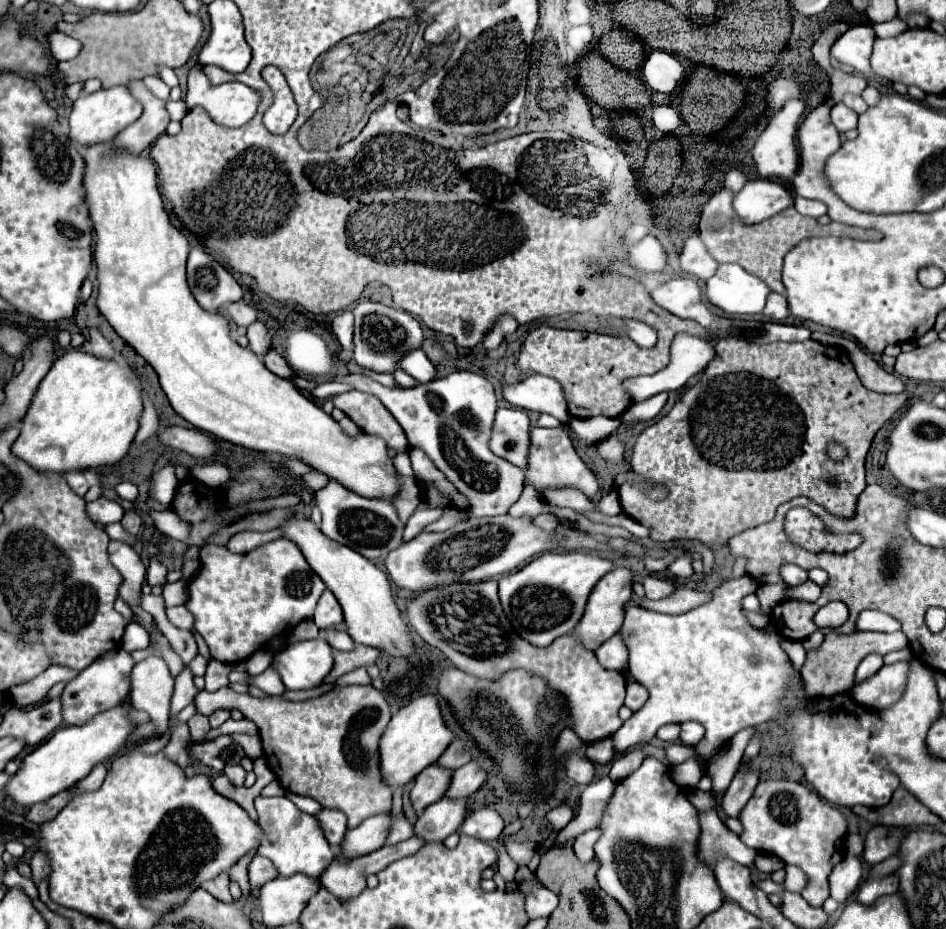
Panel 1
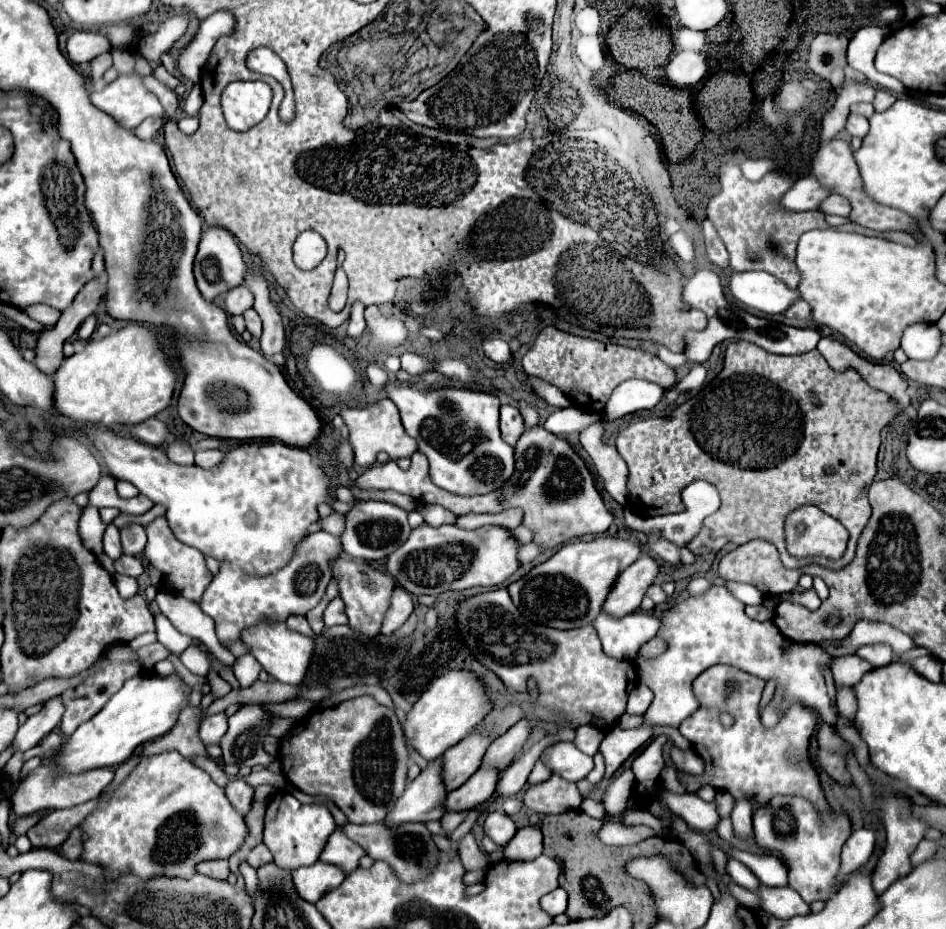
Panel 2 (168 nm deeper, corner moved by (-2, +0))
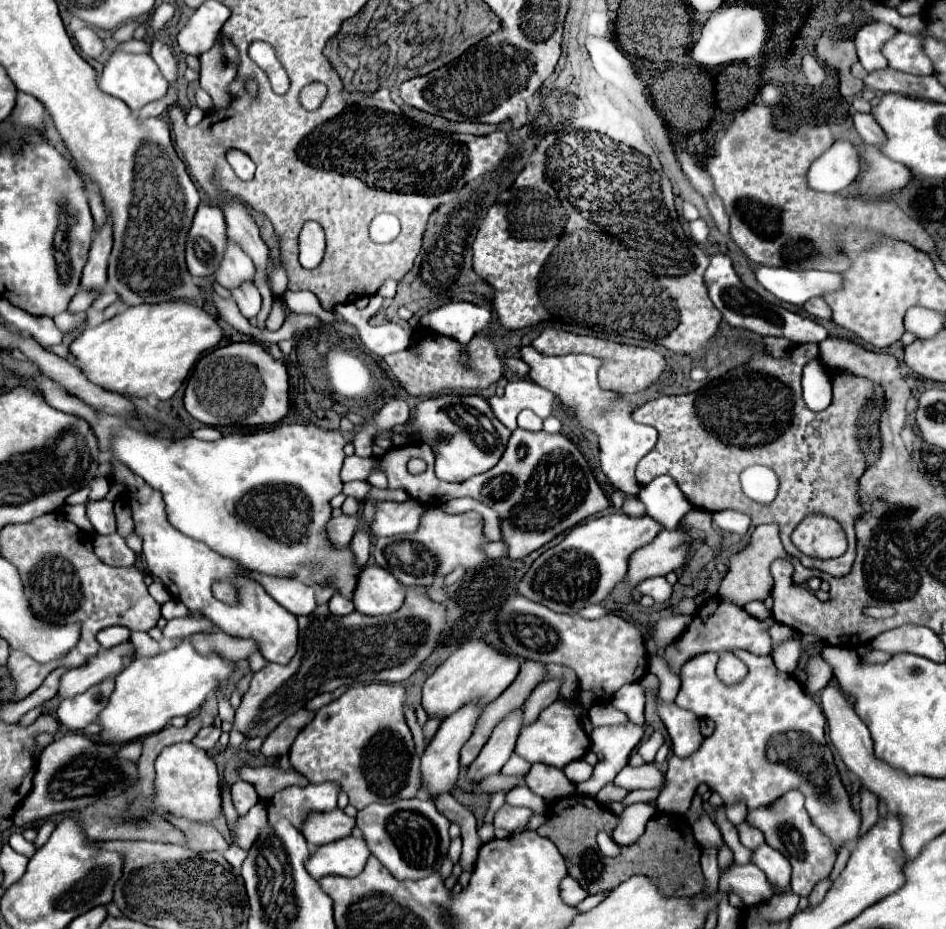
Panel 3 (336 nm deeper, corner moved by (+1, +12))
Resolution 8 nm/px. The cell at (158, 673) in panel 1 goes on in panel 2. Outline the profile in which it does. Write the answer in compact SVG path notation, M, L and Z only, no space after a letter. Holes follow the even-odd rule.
M166 751L140 761L140 767L114 791L106 795L104 803L96 809L92 819L82 825L84 855L92 863L100 863L108 873L108 879L116 879L120 873L134 873L138 877L168 875L168 877L188 877L196 871L196 863L204 859L228 859L244 841L248 827L244 817L232 809L222 787L218 787L212 777L184 759L178 751Z

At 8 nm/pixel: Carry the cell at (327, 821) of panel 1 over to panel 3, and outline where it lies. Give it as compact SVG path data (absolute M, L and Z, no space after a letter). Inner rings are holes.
M403 799L393 805L373 803L357 813L357 827L361 829L371 853L397 879L425 879L439 871L449 849L449 821L437 811L431 799Z

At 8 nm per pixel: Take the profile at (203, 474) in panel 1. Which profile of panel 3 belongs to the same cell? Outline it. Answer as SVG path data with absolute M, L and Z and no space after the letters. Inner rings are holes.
M201 427L201 429L197 429L197 431L191 431L191 437L195 437L195 439L201 439L201 441L215 441L215 439L219 439L221 437L221 433L219 433L219 429L215 429L215 427Z

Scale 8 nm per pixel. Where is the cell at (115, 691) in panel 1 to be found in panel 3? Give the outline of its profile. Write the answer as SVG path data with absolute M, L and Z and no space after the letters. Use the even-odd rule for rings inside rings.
M115 677L103 679L101 683L89 687L85 693L73 697L73 699L63 699L59 709L57 709L57 719L71 731L79 731L93 723L99 715L99 711L105 707L109 701L109 695L115 687Z

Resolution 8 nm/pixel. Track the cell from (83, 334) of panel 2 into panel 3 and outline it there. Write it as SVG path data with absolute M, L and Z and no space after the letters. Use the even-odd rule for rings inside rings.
M105 291L105 293L101 293L101 295L93 301L91 309L95 309L95 311L103 311L103 309L105 309L107 305L111 305L115 299L117 299L117 293L113 295L113 291Z

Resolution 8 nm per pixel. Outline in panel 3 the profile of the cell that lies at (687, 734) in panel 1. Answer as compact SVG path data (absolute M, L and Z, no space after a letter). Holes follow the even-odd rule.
M735 649L735 657L739 657L747 665L749 673L741 683L731 687L723 685L715 675L715 665L719 661L717 653L701 653L689 659L681 669L681 689L677 693L675 703L681 709L693 711L697 717L709 717L715 723L715 729L709 737L705 737L701 747L689 759L679 759L675 755L669 759L669 767L665 773L665 787L655 801L657 809L663 813L683 815L689 809L687 805L691 803L691 797L701 783L705 783L711 791L719 793L725 803L733 803L735 799L743 797L749 809L769 805L775 799L779 799L783 793L791 789L799 789L805 795L805 809L811 821L825 835L831 837L835 849L839 849L843 843L855 841L861 819L851 809L849 795L837 779L837 767L825 743L825 733L823 733L825 715L819 703L805 693L803 685L793 675L779 673L771 655L757 657L749 651Z

